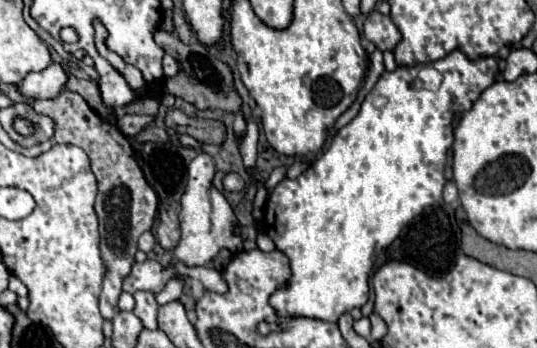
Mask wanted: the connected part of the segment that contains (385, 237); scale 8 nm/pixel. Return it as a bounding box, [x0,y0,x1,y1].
[265,48,501,322]

